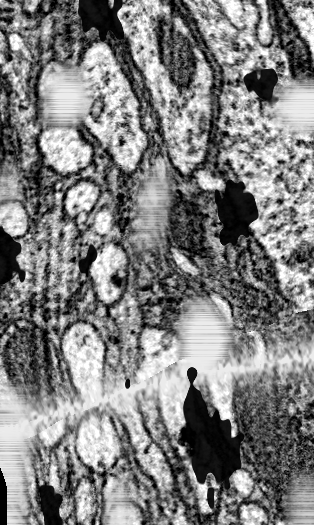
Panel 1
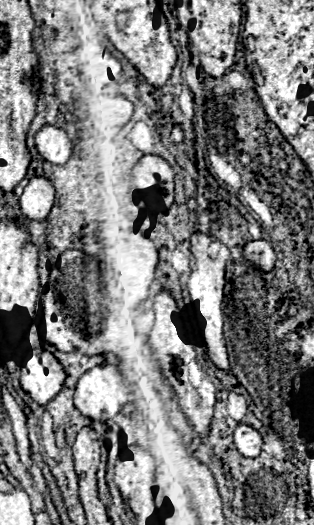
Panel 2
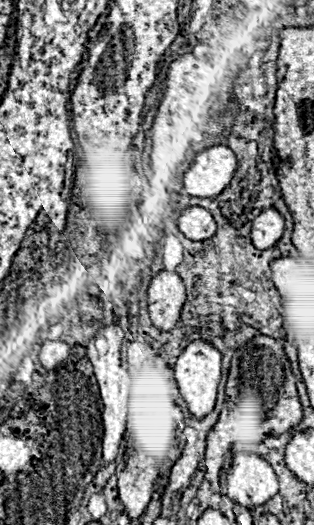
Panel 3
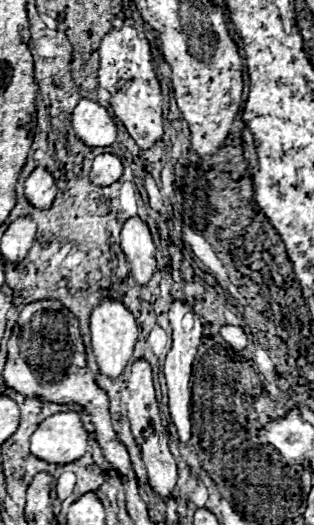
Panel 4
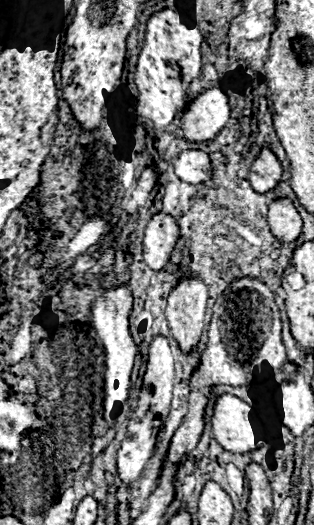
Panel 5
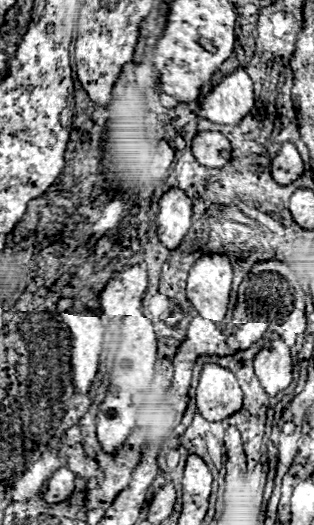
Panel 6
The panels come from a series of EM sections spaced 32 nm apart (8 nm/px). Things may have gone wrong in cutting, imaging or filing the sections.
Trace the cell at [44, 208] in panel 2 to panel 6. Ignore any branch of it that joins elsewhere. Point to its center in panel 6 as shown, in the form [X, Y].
[308, 213]

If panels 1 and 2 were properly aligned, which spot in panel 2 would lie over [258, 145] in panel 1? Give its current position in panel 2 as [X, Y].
[280, 44]

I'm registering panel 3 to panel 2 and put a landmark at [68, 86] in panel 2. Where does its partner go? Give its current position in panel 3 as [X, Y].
[247, 174]

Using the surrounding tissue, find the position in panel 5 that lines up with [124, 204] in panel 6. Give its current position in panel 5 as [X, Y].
[102, 224]

